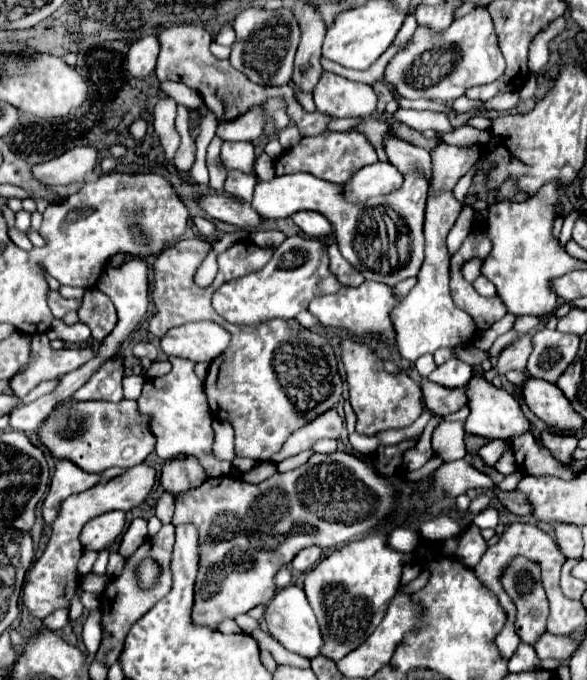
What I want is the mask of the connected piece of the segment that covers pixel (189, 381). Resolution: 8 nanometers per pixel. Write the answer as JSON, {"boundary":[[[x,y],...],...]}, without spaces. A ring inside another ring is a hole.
{"boundary":[[[170,358],[172,370],[162,378],[146,378],[138,402],[138,412],[150,418],[150,430],[156,438],[156,454],[162,460],[176,456],[196,456],[208,476],[226,476],[232,468],[228,460],[218,460],[212,454],[214,430],[212,412],[206,402],[204,384],[194,374],[194,362],[186,358]]]}

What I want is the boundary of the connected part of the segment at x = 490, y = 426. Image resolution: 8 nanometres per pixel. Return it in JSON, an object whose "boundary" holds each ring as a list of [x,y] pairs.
{"boundary":[[[474,374],[470,382],[466,384],[466,398],[468,398],[468,408],[470,416],[466,418],[466,432],[484,436],[488,440],[500,438],[500,440],[510,440],[516,434],[522,434],[530,428],[526,416],[520,410],[520,404],[516,402],[514,396],[510,396],[506,390],[492,386],[482,374]]]}

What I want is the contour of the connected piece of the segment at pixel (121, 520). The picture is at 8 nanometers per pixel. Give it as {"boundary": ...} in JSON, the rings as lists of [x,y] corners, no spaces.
{"boundary":[[[106,512],[102,516],[96,516],[90,520],[90,524],[84,526],[80,542],[88,550],[110,550],[114,544],[116,536],[124,530],[126,526],[126,514],[124,512]]]}

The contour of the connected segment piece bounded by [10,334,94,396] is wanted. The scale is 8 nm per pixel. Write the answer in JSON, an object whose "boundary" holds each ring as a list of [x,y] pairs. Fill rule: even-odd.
{"boundary":[[[34,334],[30,340],[30,364],[22,372],[14,374],[10,388],[16,396],[26,396],[44,380],[66,376],[94,358],[92,348],[62,348],[52,350],[46,334]]]}

